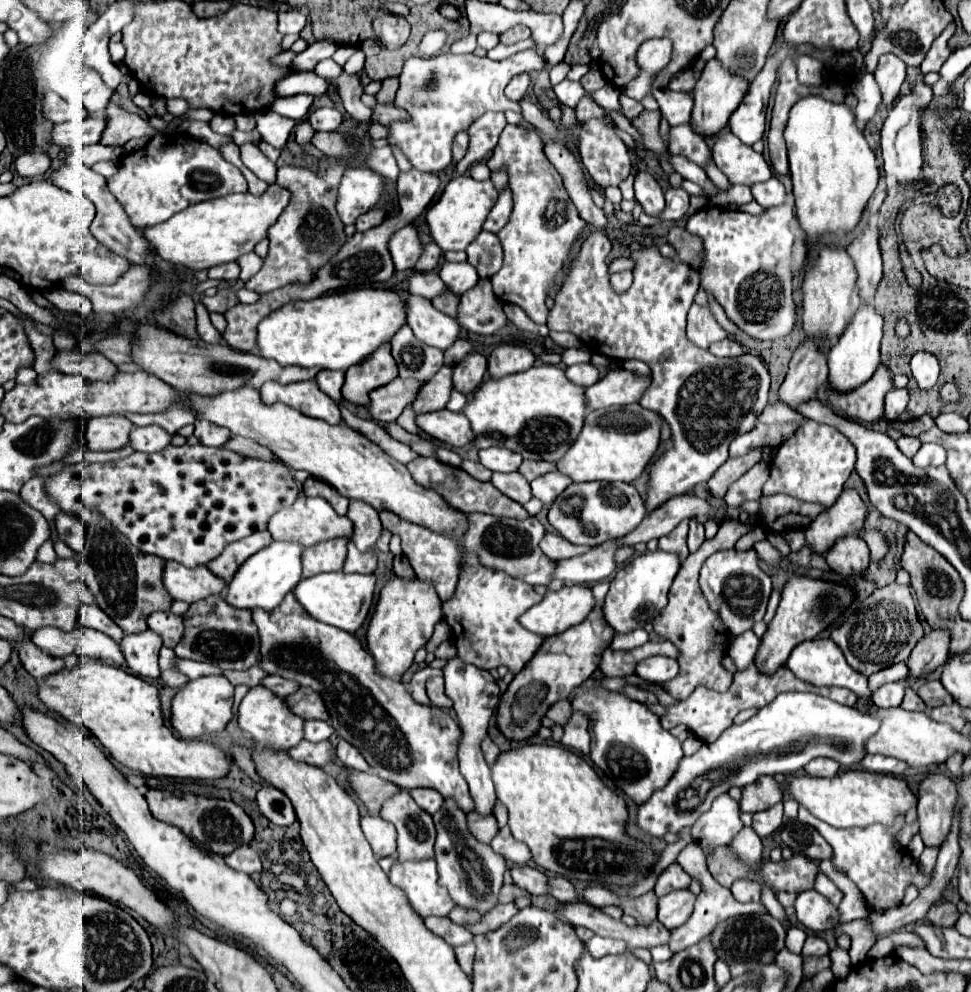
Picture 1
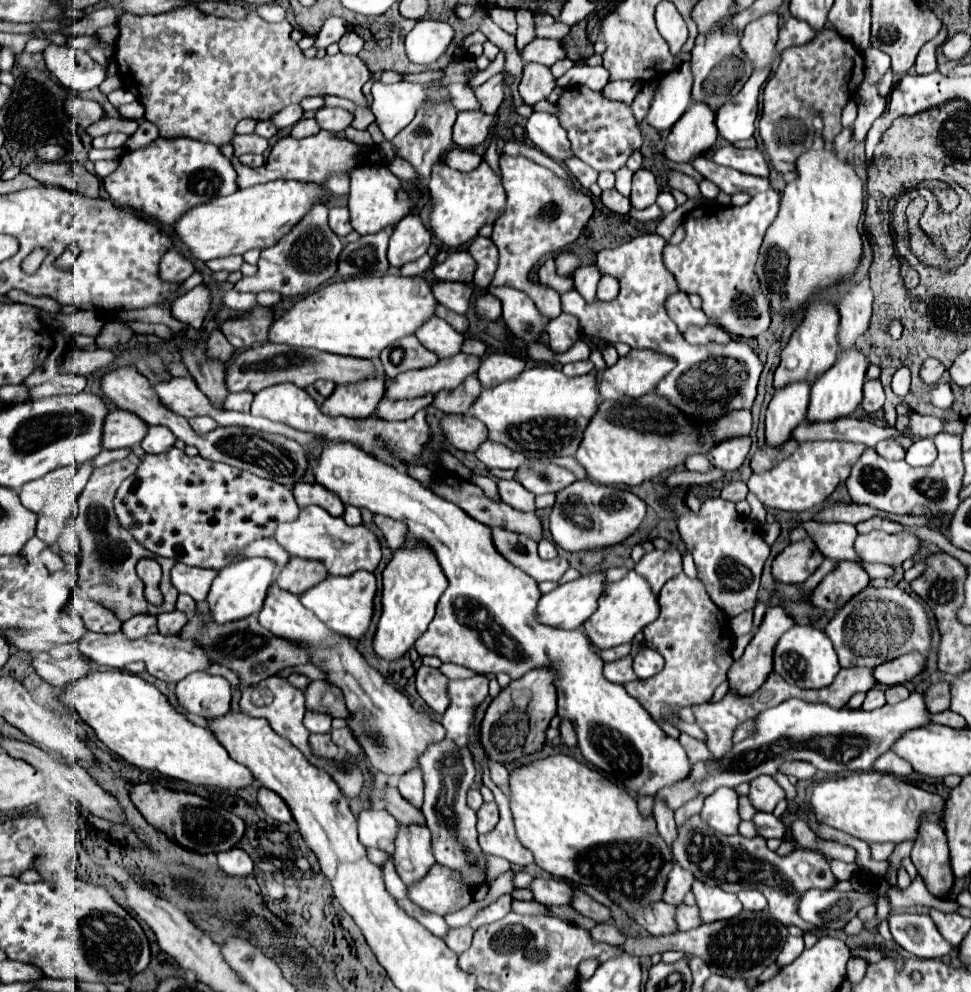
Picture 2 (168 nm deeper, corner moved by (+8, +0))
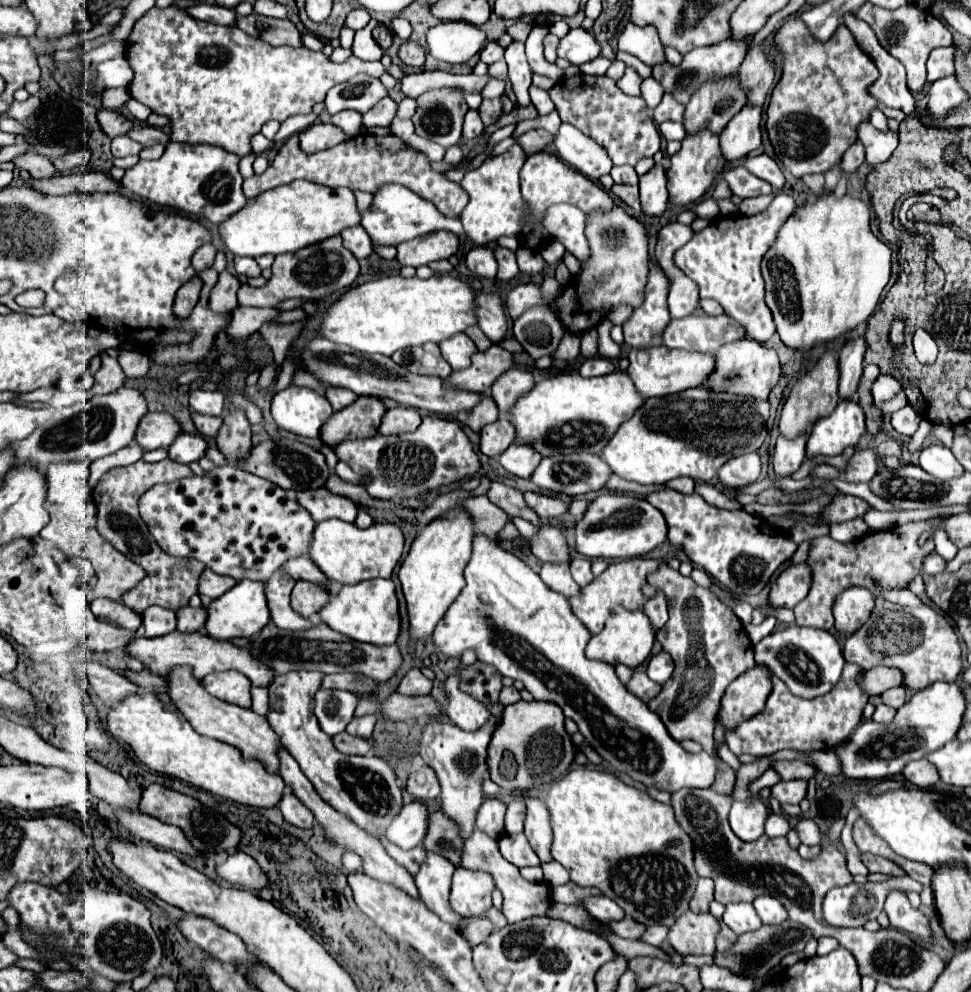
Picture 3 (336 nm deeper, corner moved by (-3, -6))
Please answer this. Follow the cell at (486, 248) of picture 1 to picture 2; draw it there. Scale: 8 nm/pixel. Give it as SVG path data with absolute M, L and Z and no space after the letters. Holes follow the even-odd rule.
M477 236L465 250L477 262L473 284L479 286L479 288L487 288L491 284L493 272L497 268L497 248L495 248L495 244L489 238Z

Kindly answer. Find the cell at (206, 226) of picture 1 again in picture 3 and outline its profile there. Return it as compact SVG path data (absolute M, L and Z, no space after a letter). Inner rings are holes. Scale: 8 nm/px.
M296 180L260 194L232 218L220 224L220 238L234 256L262 256L296 252L310 244L338 236L344 228L360 224L356 198L348 188L326 188L308 180Z

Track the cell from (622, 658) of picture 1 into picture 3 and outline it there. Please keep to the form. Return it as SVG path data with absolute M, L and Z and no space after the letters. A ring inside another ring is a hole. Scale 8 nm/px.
M640 670L634 672L634 676L632 676L632 680L626 684L626 688L628 688L634 696L638 696L642 702L650 702L650 700L656 698L658 692L660 692L660 684L652 682L652 680L648 678L648 674L646 674L646 672L640 672Z

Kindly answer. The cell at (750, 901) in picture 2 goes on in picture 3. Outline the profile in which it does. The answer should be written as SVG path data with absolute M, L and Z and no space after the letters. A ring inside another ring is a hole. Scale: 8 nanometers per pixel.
M760 896L754 900L754 908L764 924L782 924L788 918L784 904L772 896Z

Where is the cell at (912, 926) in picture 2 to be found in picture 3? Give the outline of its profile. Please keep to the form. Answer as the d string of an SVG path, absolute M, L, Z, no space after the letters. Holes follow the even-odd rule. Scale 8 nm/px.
M892 890L886 898L884 912L890 918L892 928L908 932L908 934L912 934L912 936L916 936L918 940L924 940L924 942L932 940L928 918L918 908L910 906L910 902L906 898L906 892Z

